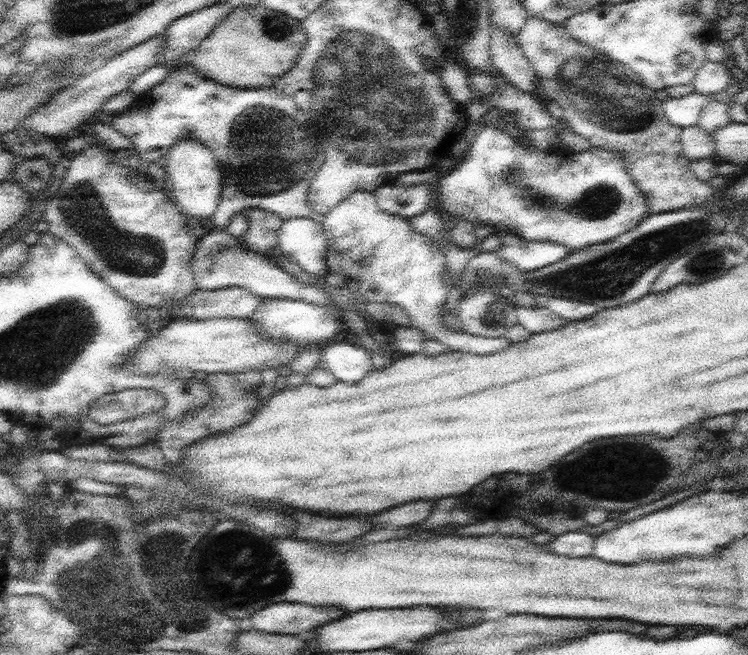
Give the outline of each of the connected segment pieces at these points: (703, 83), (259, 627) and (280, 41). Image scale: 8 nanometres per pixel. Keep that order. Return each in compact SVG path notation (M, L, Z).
M707 60L698 69L693 83L695 84L695 90L705 95L724 94L732 79L730 69L723 62Z
M286 602L270 604L270 606L262 608L262 610L256 612L250 618L253 628L260 633L271 633L272 635L308 635L314 629L338 619L343 619L340 616L346 615L348 615L346 614L346 610L342 611L338 606L310 606L310 604Z
M263 4L248 8L241 5L231 10L230 14L211 32L211 35L197 46L190 64L204 76L220 84L244 89L268 88L296 66L307 42L306 31L298 19L270 10Z

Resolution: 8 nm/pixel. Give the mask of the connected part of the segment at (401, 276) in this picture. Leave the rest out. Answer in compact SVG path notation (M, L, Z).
M358 191L344 199L340 204L318 217L327 236L326 268L328 273L337 273L346 279L353 279L359 284L359 298L366 302L388 302L396 304L410 315L410 327L418 328L426 338L438 340L448 346L449 351L470 352L471 354L492 354L510 346L506 336L480 337L464 331L453 331L443 319L443 310L449 285L443 278L446 268L444 252L438 242L428 235L416 232L412 228L410 218L384 212L376 200L374 191Z

